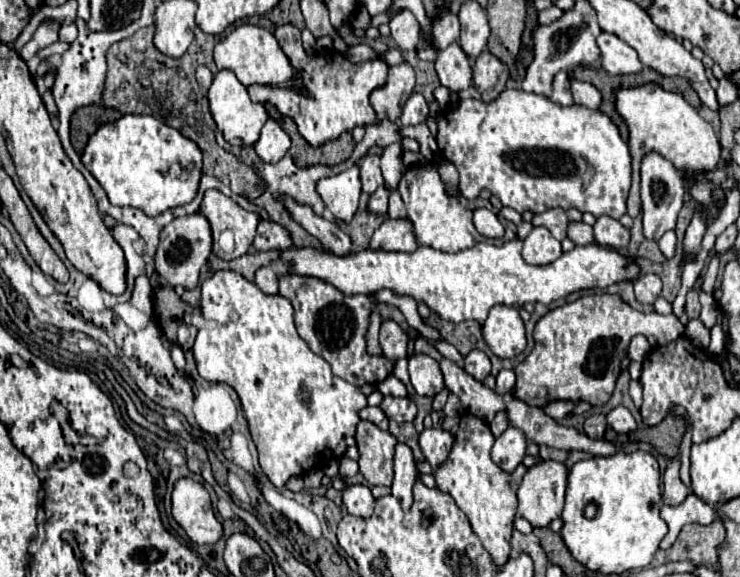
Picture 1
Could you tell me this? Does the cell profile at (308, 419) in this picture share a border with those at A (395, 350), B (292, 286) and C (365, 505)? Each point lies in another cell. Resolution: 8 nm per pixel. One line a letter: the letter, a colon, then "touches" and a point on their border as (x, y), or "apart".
A: apart
B: touches (310, 348)
C: apart

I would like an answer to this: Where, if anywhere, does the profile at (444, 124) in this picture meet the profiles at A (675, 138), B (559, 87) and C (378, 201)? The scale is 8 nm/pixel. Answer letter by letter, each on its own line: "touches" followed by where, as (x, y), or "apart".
A: touches (631, 173)
B: touches (559, 103)
C: apart

